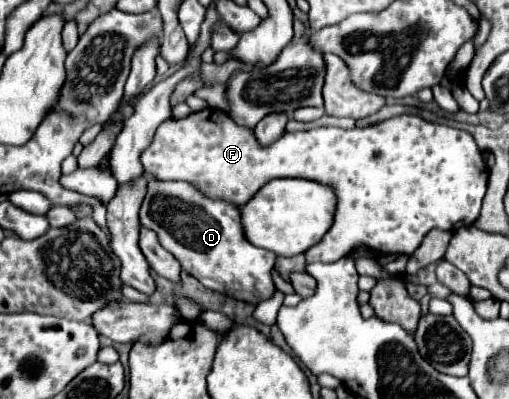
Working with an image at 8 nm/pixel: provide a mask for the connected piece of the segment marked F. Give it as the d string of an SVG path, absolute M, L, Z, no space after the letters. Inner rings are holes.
M204 108L180 120L164 120L140 160L146 176L158 180L184 180L204 196L236 206L248 202L256 190L274 178L308 178L330 186L336 194L334 222L326 236L314 248L306 250L308 264L336 262L348 256L358 244L366 244L378 254L398 252L410 256L432 228L454 232L474 224L488 182L484 156L468 132L444 124L430 124L418 116L394 116L386 122L352 130L314 128L308 132L284 132L276 142L262 146L248 126L238 126L218 108Z

